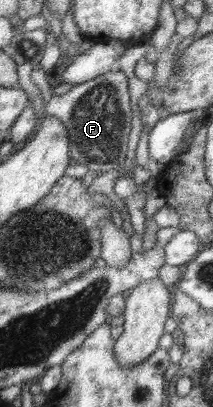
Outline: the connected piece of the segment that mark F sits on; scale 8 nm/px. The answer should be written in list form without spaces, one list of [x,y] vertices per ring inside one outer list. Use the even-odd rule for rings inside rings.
[[[115,66],[103,75],[71,87],[67,93],[51,96],[44,107],[45,113],[56,117],[65,128],[72,162],[100,172],[123,164],[127,135],[131,127],[127,81],[127,77]]]

